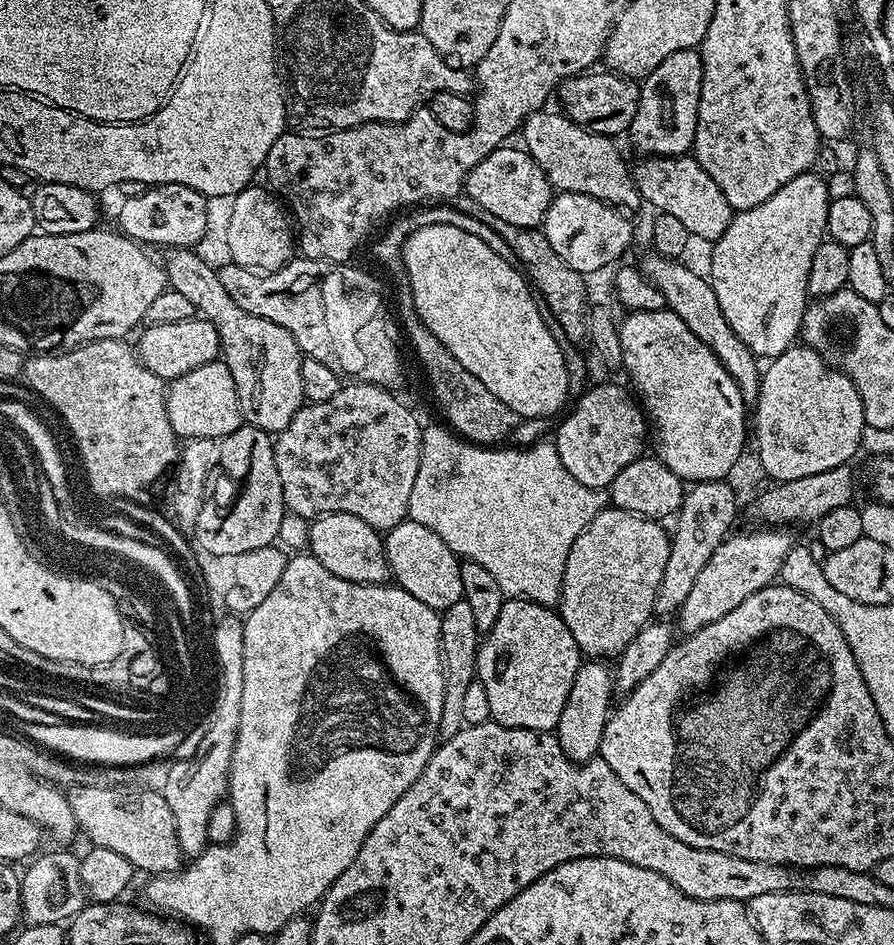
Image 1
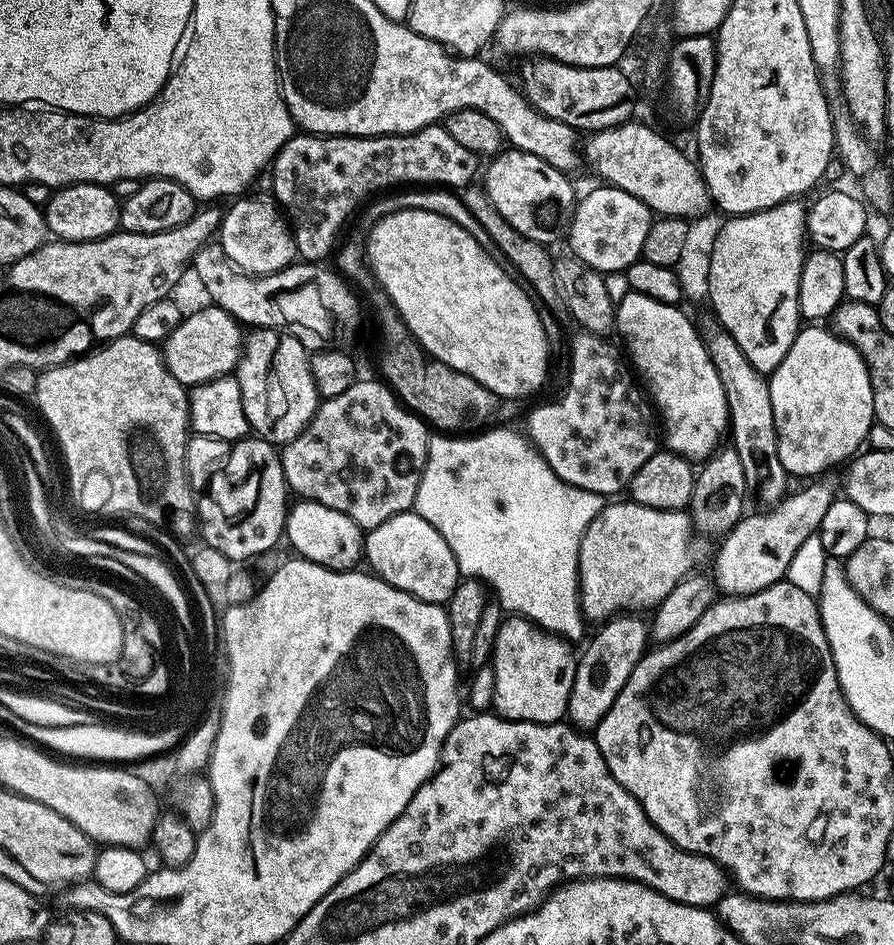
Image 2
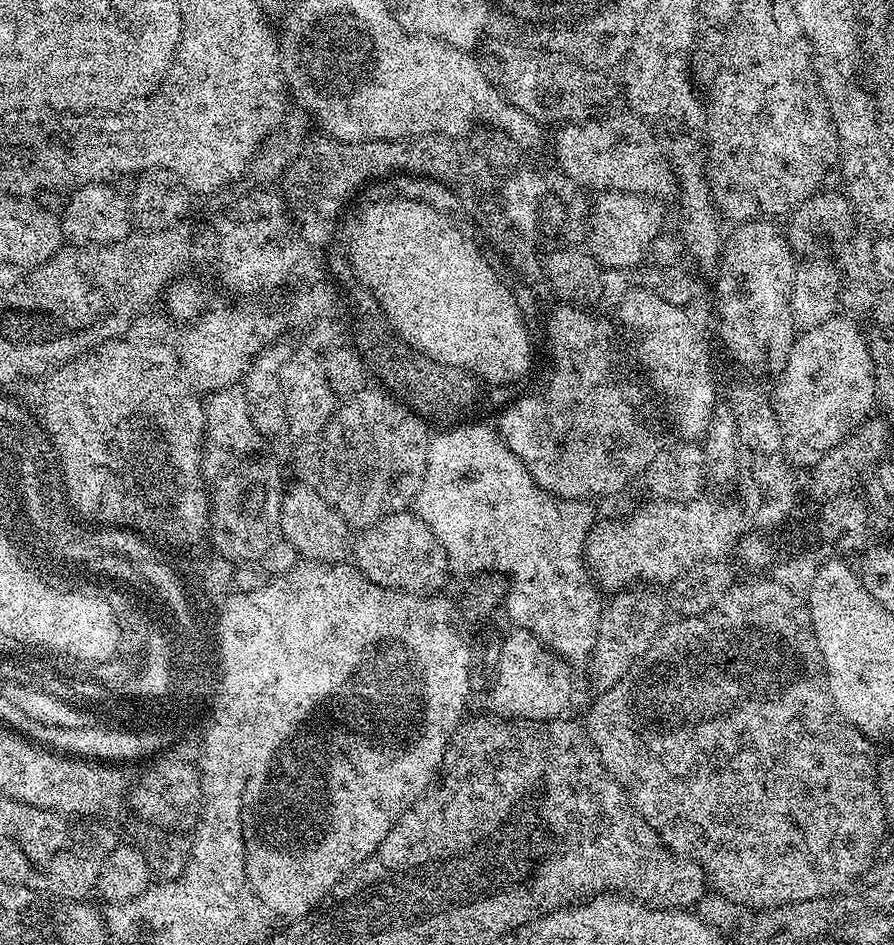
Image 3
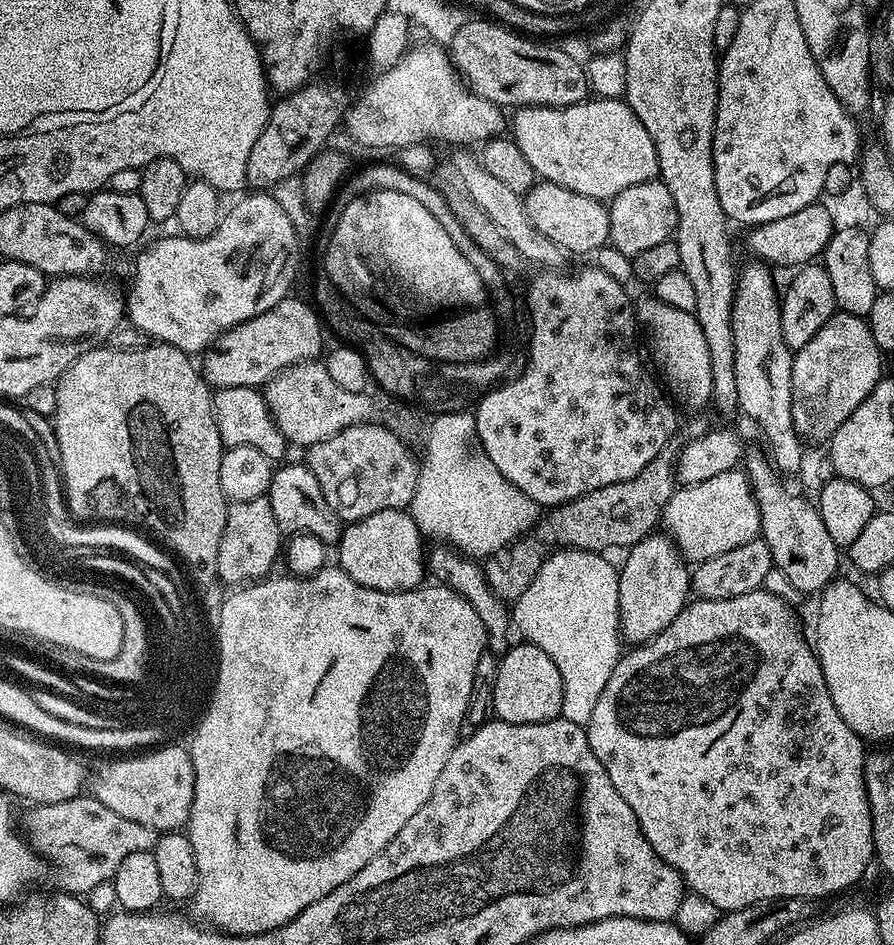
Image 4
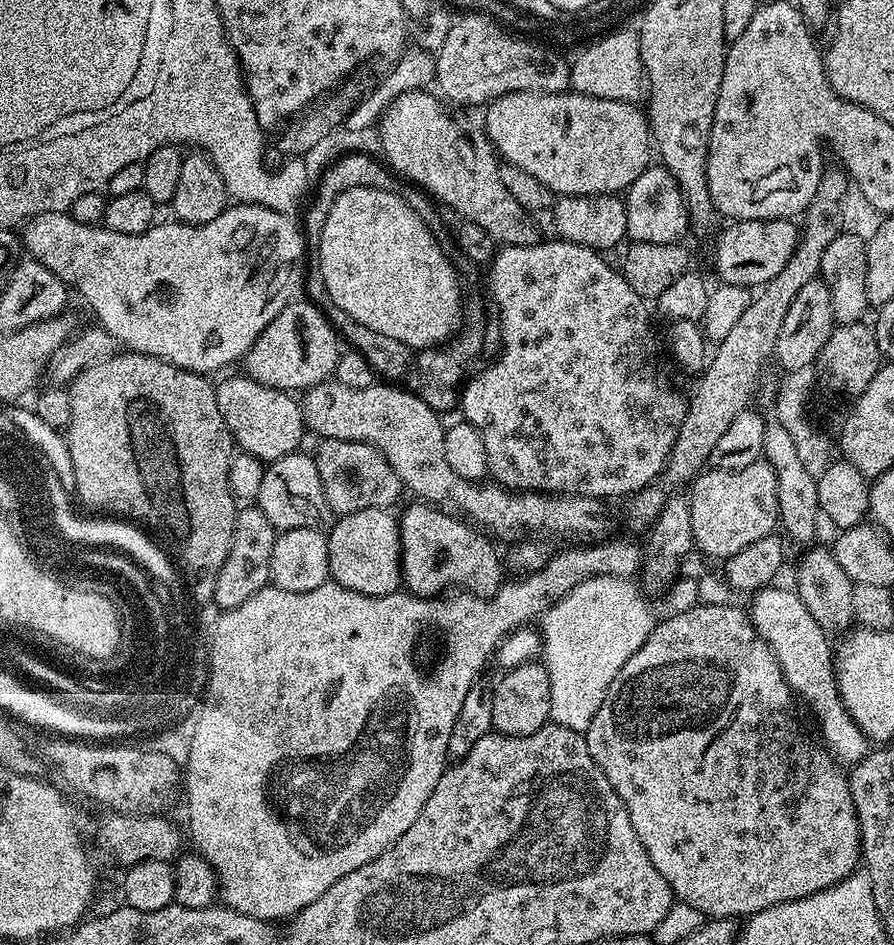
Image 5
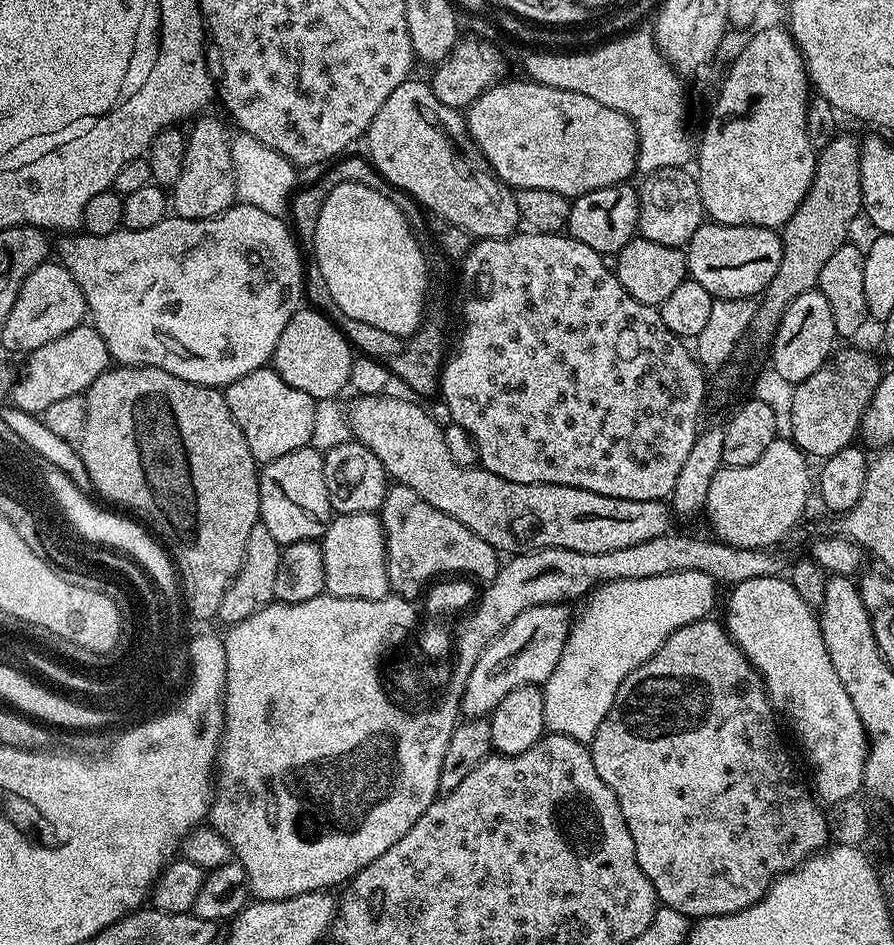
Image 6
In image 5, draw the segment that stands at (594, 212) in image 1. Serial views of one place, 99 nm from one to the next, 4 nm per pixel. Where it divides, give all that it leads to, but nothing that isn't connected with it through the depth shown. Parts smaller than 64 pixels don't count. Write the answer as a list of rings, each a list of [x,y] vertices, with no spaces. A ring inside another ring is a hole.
[[[650,166],[626,190],[627,239],[632,242],[662,242],[674,244],[683,241],[690,229],[688,207],[684,205],[682,190],[674,182],[674,174],[662,166]]]

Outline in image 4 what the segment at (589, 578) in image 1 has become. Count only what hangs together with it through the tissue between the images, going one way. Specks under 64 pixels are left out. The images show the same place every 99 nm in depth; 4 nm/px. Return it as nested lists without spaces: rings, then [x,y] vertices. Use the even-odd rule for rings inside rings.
[[[733,470],[726,474],[718,474],[714,478],[706,478],[706,482],[677,487],[664,511],[662,528],[665,533],[670,534],[681,556],[688,562],[718,558],[718,554],[726,554],[726,550],[734,550],[746,542],[757,539],[760,536],[758,502],[754,498],[747,476],[743,471]]]

